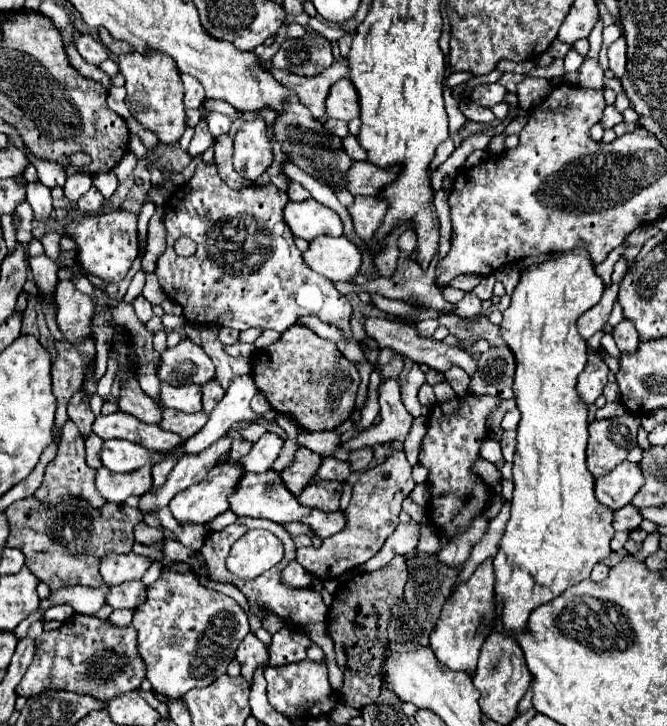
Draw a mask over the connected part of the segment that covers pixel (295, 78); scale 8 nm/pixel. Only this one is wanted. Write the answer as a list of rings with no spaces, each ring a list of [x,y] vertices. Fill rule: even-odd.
[[[341,57],[337,63],[333,63],[331,67],[327,67],[323,73],[319,73],[315,77],[301,77],[301,75],[289,73],[285,69],[275,69],[271,63],[263,63],[263,67],[271,69],[275,79],[281,81],[285,87],[291,87],[293,91],[297,91],[301,103],[307,105],[309,111],[313,113],[313,117],[319,121],[325,119],[325,99],[329,95],[331,85],[337,83],[339,79],[349,77],[347,57]]]

